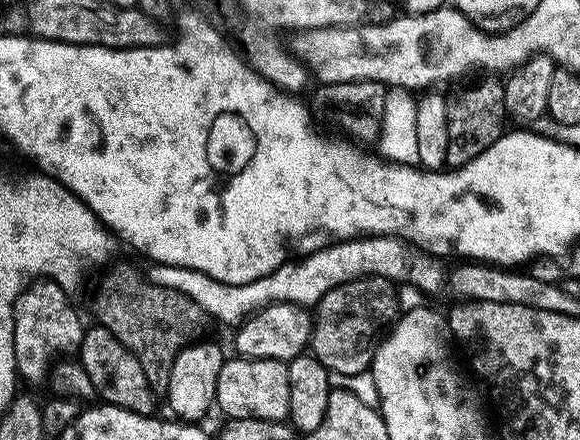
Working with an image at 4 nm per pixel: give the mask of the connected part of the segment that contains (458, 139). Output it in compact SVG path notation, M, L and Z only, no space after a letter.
M484 76L481 82L472 82L469 86L460 86L448 99L448 147L446 163L455 168L470 164L474 156L482 156L494 140L505 133L506 115L503 106L504 82L496 76Z

